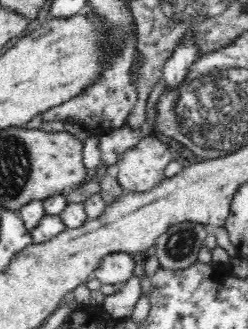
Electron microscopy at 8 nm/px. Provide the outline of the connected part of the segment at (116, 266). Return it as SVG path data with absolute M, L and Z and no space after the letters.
M112 253L105 256L94 270L92 277L98 278L101 284L112 284L120 287L134 276L134 260L128 253Z

